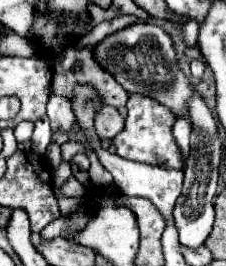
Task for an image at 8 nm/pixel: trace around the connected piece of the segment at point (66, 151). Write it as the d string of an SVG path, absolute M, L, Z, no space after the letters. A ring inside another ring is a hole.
M67 141L63 143L63 161L69 161L75 153L87 153L87 147L79 141Z

